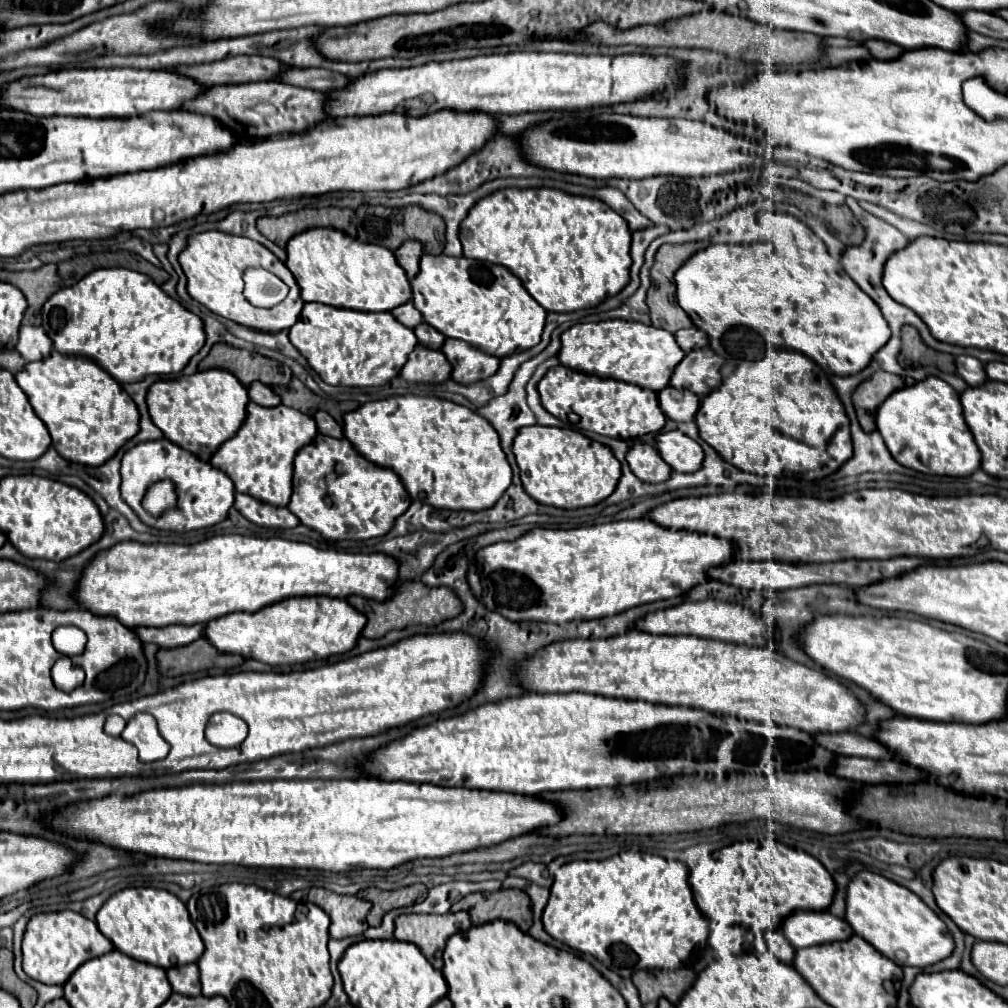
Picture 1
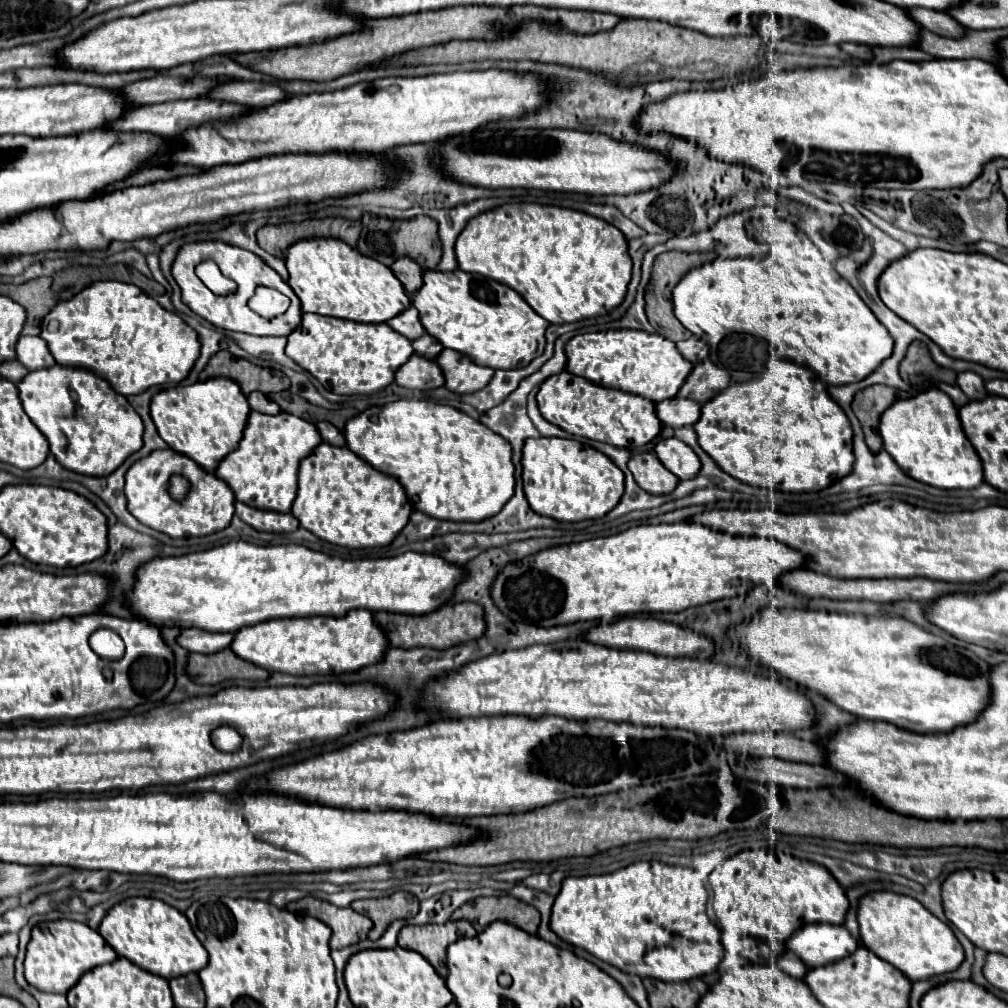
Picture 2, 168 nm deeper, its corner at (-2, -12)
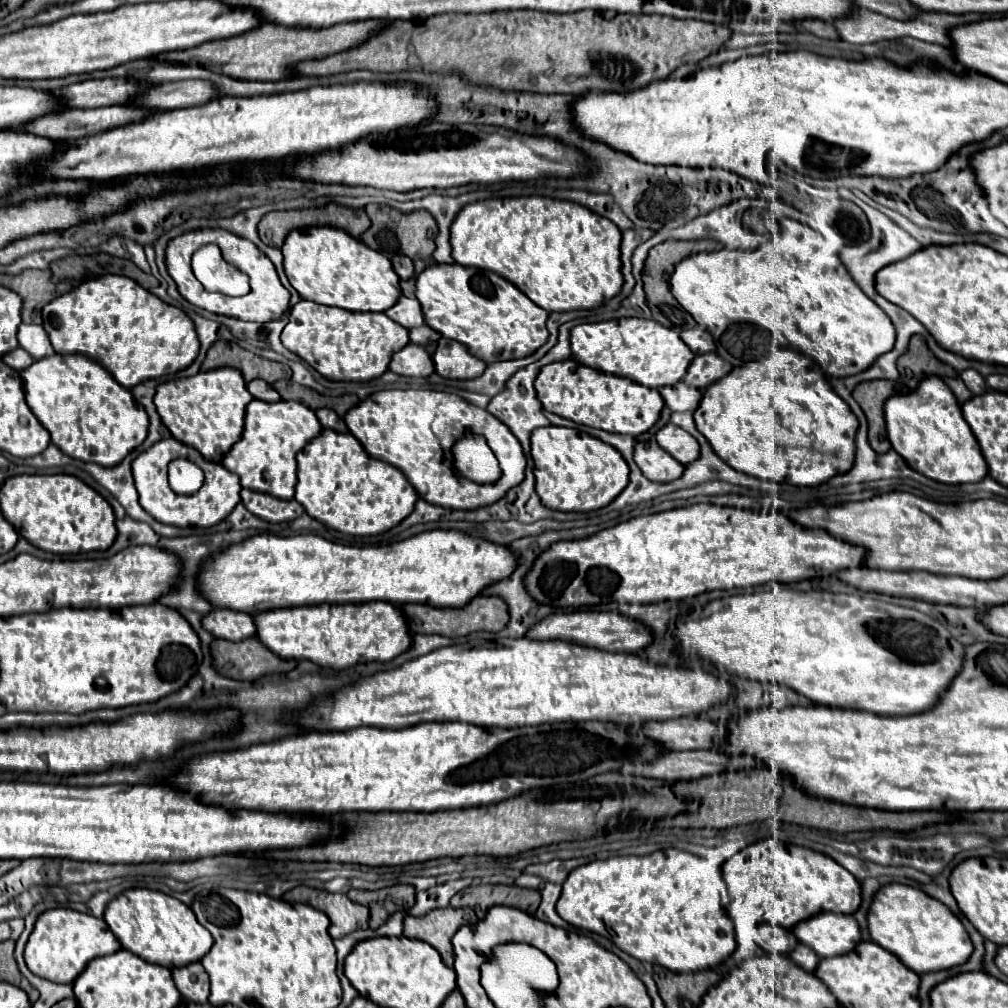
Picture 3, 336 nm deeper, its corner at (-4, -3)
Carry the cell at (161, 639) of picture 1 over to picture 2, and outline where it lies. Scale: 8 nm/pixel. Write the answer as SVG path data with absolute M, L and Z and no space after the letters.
M185 628L179 636L179 644L189 652L211 654L229 648L233 638L233 632L203 632L201 628Z

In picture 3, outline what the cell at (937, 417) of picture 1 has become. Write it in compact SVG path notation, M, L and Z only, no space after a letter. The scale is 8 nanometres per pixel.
M927 377L913 393L893 395L885 403L885 425L891 447L909 463L909 467L925 477L949 485L977 483L987 477L977 439L973 439L973 433L961 415L961 405L943 379Z

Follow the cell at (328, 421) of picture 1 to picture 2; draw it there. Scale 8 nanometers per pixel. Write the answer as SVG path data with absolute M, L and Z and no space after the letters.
M317 422L317 430L319 430L323 442L333 444L333 446L345 446L343 434L333 424L329 424L329 422Z

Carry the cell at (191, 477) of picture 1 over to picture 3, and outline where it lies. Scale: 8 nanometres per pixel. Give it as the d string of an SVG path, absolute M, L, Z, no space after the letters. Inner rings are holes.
M163 439L159 443L155 443L153 447L149 447L147 451L143 451L135 461L133 461L133 479L135 479L135 487L139 493L139 505L157 521L167 523L167 525L175 525L175 527L187 527L187 525L195 525L195 527L211 527L217 525L219 521L223 521L233 507L241 501L239 499L239 479L237 475L233 475L229 469L225 469L219 463L207 461L197 449L179 443L177 439ZM173 457L195 457L195 465L199 465L205 473L205 483L203 487L191 495L191 497L179 497L169 489L167 483L167 465Z

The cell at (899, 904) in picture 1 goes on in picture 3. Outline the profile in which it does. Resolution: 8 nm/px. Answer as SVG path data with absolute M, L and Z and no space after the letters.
M889 883L881 887L873 895L867 921L871 939L897 955L909 969L917 971L919 975L961 965L973 953L973 945L963 923L941 901L911 885Z

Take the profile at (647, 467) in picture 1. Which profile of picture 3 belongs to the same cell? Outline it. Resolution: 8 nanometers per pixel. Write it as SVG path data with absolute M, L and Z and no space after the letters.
M643 441L635 445L633 459L643 475L655 483L669 483L683 475L683 465L677 463L667 451L663 451L655 441Z

